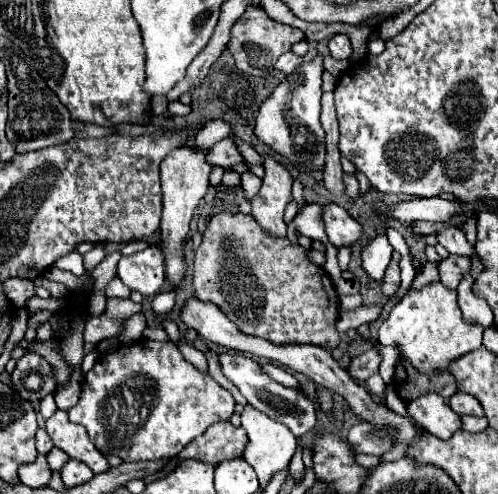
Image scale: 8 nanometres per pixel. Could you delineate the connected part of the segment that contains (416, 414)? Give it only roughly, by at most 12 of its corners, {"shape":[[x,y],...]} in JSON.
{"shape":[[438,394],[406,404],[416,424],[448,440],[462,424]]}

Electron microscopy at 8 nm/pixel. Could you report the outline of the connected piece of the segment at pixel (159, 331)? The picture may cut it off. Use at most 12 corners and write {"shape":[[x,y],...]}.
{"shape":[[162,326],[146,328],[144,338],[170,342],[166,330]]}

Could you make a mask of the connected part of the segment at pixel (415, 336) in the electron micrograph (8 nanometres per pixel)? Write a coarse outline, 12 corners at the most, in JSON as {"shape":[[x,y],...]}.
{"shape":[[432,282],[390,310],[380,344],[420,372],[482,346],[456,290]]}

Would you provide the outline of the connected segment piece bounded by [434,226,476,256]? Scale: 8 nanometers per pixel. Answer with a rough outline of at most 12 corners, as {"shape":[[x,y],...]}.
{"shape":[[458,226],[434,232],[436,240],[452,254],[474,256]]}

